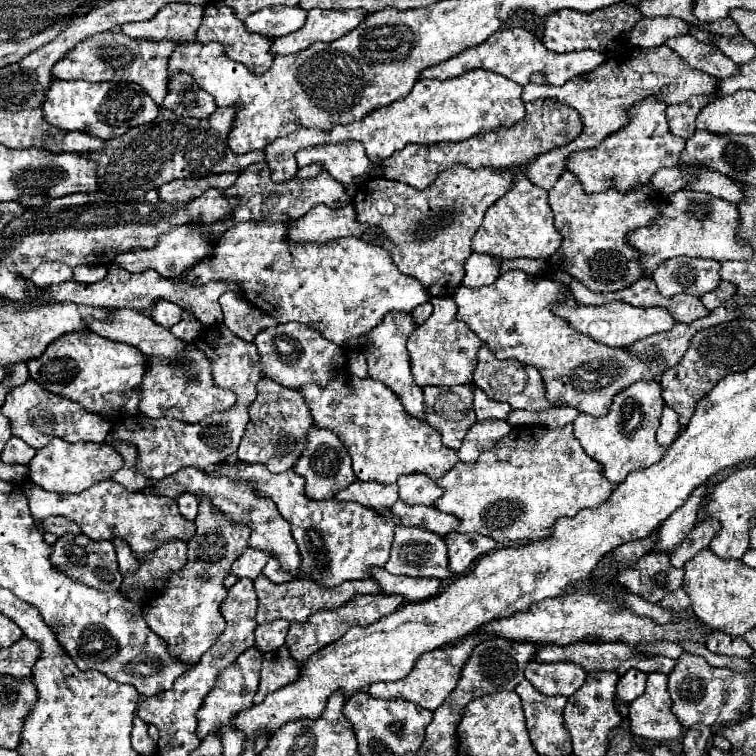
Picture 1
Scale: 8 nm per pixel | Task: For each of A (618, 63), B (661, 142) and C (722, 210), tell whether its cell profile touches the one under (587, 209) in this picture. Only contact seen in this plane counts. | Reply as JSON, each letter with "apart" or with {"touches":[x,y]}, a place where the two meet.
{"A":{"touches":[555,181]},"B":{"touches":[604,190]},"C":{"touches":[641,227]}}

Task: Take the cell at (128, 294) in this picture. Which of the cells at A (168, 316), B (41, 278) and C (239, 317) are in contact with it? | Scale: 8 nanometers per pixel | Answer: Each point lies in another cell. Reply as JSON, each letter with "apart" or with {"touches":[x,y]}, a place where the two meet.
{"A":{"touches":[170,301]},"B":{"touches":[59,282]},"C":{"touches":[219,303]}}

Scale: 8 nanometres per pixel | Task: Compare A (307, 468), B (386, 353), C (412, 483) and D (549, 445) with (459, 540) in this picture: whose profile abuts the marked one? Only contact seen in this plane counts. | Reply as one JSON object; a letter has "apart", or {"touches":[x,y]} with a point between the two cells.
{"A":"apart","B":"apart","C":"apart","D":{"touches":[479,534]}}

